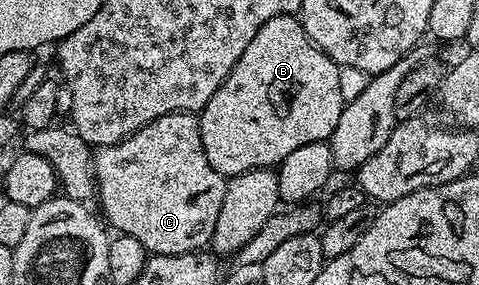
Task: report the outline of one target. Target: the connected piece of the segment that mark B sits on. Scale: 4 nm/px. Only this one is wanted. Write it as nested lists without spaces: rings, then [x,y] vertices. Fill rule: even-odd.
[[[297,16],[273,17],[256,31],[228,79],[200,111],[204,155],[227,179],[253,169],[274,169],[307,143],[329,142],[343,106],[340,66],[312,43]]]

